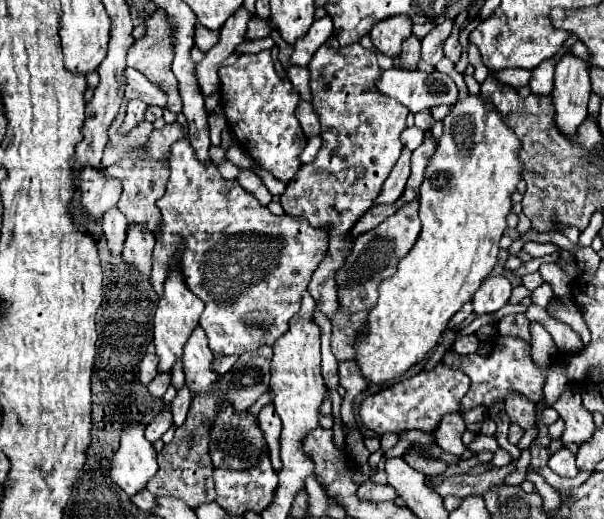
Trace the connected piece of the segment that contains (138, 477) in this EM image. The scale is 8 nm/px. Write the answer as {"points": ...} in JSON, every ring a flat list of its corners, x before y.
{"points":[[129,423,123,427,121,445,111,459,111,479,135,497,155,477,157,459,153,445,143,435,143,425]]}

